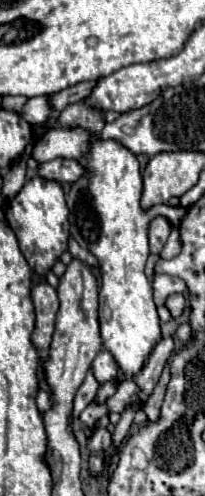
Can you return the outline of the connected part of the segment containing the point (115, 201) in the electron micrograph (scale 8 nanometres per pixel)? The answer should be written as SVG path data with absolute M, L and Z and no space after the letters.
M73 103L67 105L61 115L57 117L55 125L59 129L87 129L89 131L89 149L79 157L79 163L85 169L85 175L77 179L71 185L71 191L67 193L67 207L69 207L69 223L71 223L71 237L81 245L87 247L97 259L101 267L101 289L99 289L99 321L101 321L101 337L103 337L103 347L113 353L117 359L119 367L123 373L137 375L145 361L149 359L149 353L153 351L155 343L161 339L161 329L159 329L159 317L157 309L153 303L153 293L151 293L151 283L145 277L145 261L149 257L149 243L147 243L147 233L149 233L149 223L157 215L167 217L171 223L181 223L187 209L185 207L171 207L171 205L157 205L151 211L143 211L139 205L141 199L141 167L137 157L119 141L115 139L103 139L101 131L105 127L105 115L103 109L91 107L87 103Z

